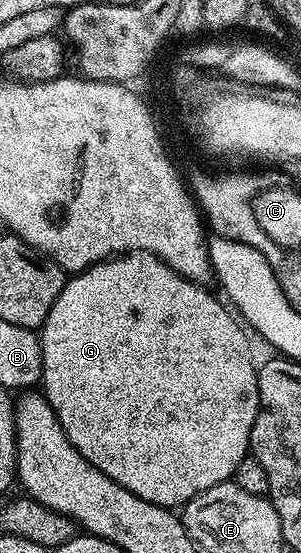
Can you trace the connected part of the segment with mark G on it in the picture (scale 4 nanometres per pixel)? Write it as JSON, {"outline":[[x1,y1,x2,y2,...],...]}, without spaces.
{"outline":[[133,251,122,257,112,257,104,262,94,263,87,270,72,274,64,282,57,301,53,301,53,309,49,309,49,317,45,317,41,328,43,341,41,391,57,413,77,453,81,453,85,461,101,469,105,477,129,489,129,493,153,505,161,505,168,509,182,508,183,504,188,503,193,497,205,493,205,489,213,489,213,485,226,483,234,476,237,465,241,465,241,461,249,453,253,421,259,412,257,389,259,373,256,360,251,360,251,343,247,340,246,333,239,328,240,320,231,311,232,316,223,308,224,300,214,299,207,290,206,286,191,283,182,275,178,275,156,255]]}

